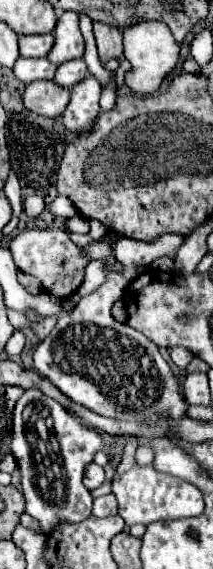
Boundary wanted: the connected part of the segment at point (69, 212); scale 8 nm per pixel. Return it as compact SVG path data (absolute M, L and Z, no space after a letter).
M61 193L49 203L49 213L51 213L53 217L63 217L63 219L69 219L69 217L75 217L75 215L77 215L71 199L67 199L67 197L61 195Z

